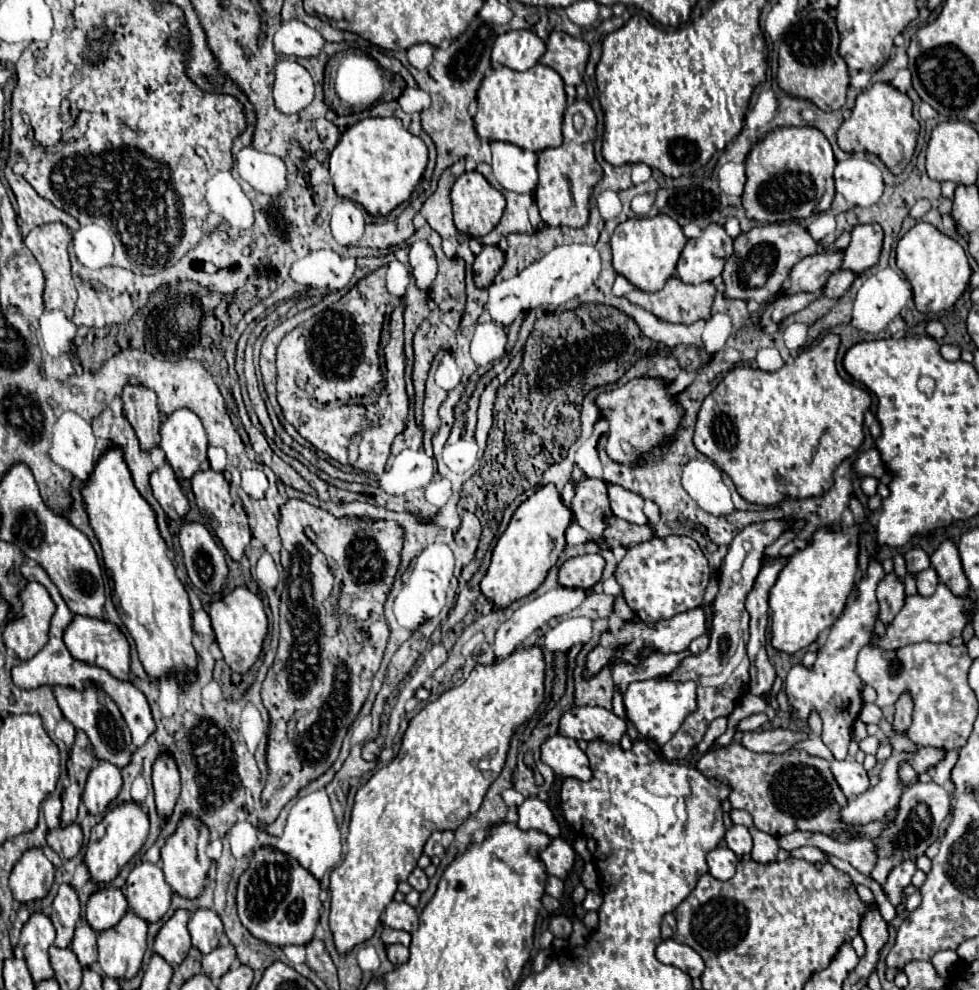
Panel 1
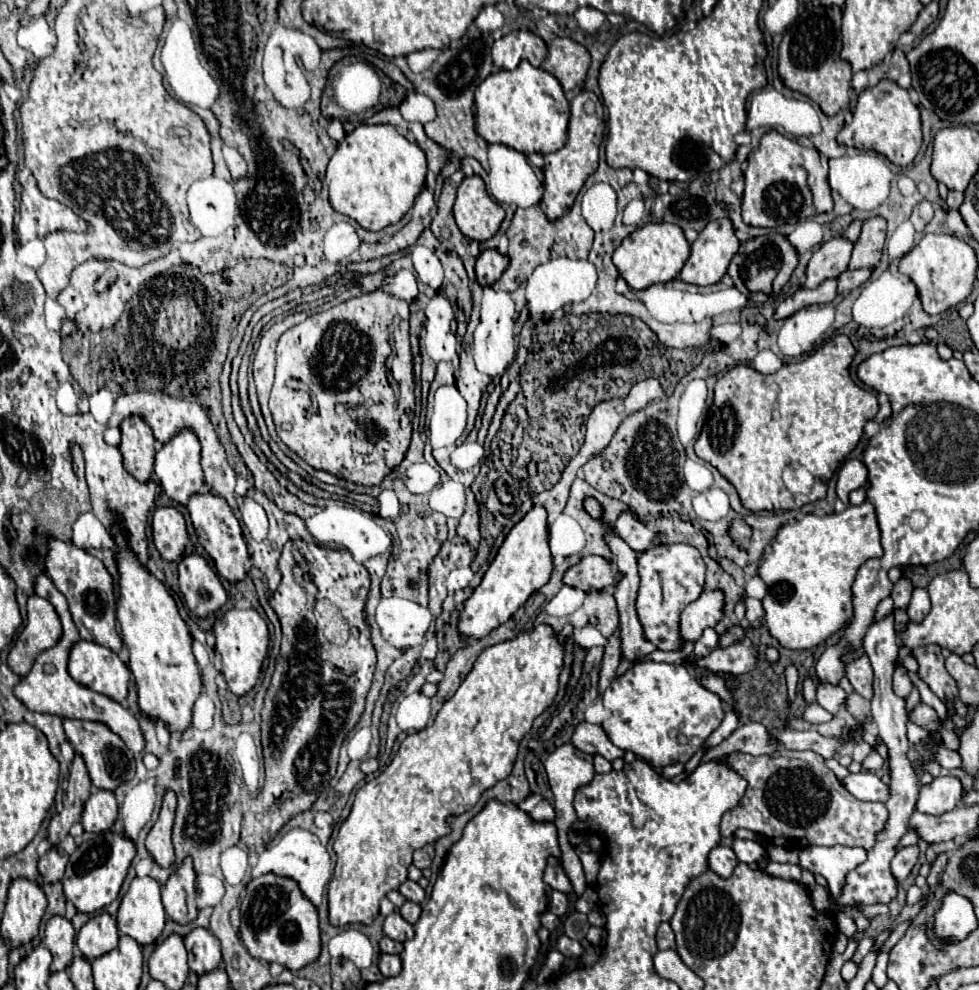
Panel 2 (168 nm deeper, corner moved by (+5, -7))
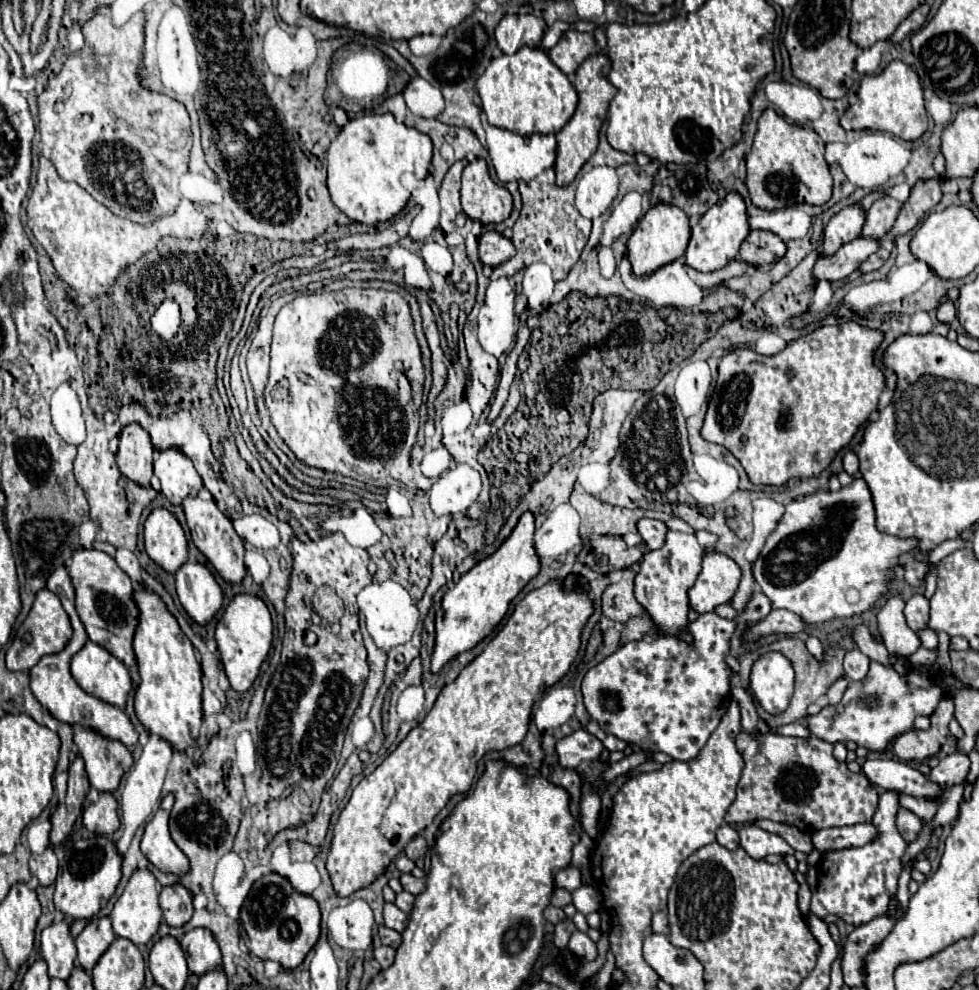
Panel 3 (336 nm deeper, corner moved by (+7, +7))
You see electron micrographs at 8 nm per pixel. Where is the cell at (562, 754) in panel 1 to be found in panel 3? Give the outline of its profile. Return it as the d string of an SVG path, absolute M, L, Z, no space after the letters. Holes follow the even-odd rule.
M578 729L572 735L558 741L556 753L558 753L562 767L574 769L582 761L596 761L602 747L604 745L594 735L590 735L586 729Z

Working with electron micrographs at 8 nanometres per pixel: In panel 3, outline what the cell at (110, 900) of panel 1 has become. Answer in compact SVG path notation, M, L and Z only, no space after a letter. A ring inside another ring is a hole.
M108 917L92 919L84 931L76 937L76 949L78 949L78 965L90 973L92 967L98 963L102 953L110 947L114 941L114 931Z

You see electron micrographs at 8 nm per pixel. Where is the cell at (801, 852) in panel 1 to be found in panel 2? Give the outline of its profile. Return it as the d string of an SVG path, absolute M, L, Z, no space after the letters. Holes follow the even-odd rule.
M806 847L800 851L800 867L810 873L822 875L830 887L830 909L832 913L838 907L840 887L844 887L844 879L848 871L854 871L860 863L864 863L866 851L860 847Z

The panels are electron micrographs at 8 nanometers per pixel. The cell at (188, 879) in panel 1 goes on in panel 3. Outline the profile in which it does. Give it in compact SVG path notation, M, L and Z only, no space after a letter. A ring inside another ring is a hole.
M182 885L164 887L160 891L158 905L164 913L164 921L170 927L182 927L190 921L194 909L192 909L192 895Z

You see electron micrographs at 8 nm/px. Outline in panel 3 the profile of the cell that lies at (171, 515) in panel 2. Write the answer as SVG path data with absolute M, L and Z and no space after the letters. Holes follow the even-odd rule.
M154 509L144 523L144 549L166 573L176 573L188 561L188 541L178 519L166 509Z

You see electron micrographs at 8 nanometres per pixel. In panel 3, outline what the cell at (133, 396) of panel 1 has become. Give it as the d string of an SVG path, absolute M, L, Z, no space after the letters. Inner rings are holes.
M140 425L124 427L120 435L120 449L116 455L116 463L120 473L126 479L142 487L150 487L152 453L154 453L154 447L152 447L150 435Z

